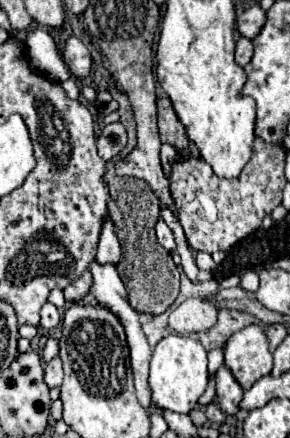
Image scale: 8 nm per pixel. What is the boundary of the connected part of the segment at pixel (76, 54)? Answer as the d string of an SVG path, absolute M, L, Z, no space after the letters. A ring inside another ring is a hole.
M70 36L70 38L66 40L64 52L62 52L62 60L64 60L66 66L70 68L70 72L76 74L78 78L90 74L90 66L92 66L90 52L88 52L88 48L86 48L76 36Z

